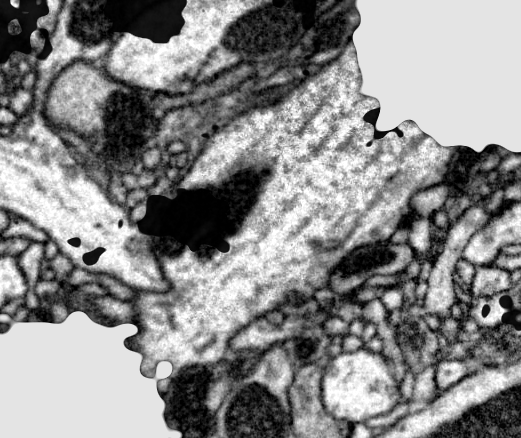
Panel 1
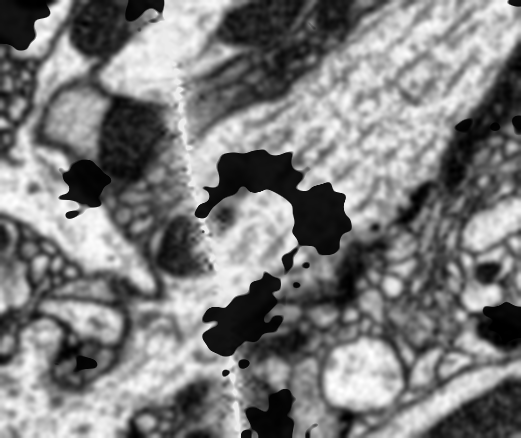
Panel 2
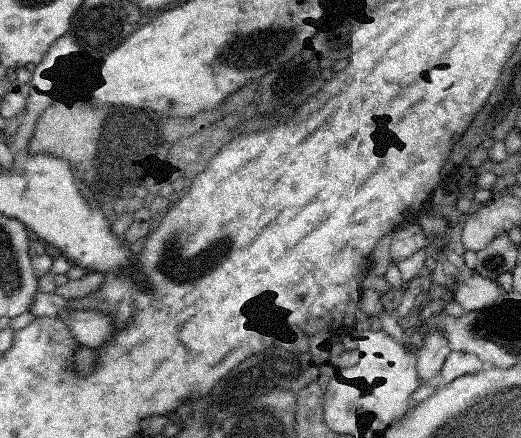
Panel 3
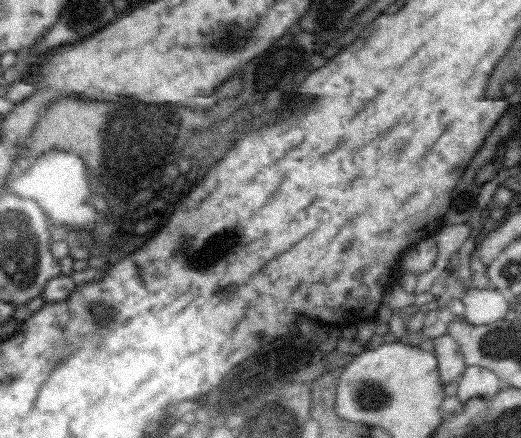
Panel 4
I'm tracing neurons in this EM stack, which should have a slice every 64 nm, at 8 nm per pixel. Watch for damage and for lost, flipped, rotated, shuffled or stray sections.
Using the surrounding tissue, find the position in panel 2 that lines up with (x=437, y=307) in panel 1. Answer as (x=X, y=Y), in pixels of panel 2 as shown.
(x=435, y=296)

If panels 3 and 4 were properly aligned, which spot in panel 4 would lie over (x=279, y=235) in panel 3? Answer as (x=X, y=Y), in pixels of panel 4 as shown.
(x=292, y=222)

